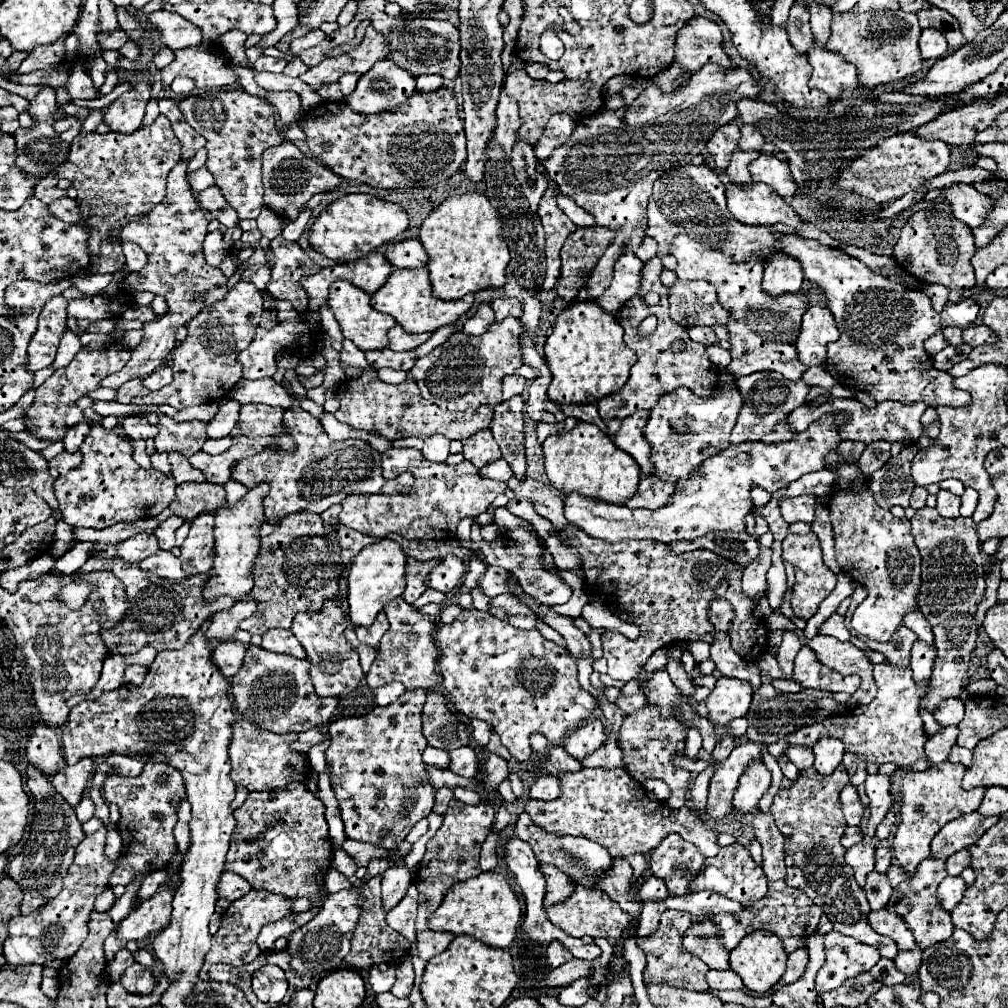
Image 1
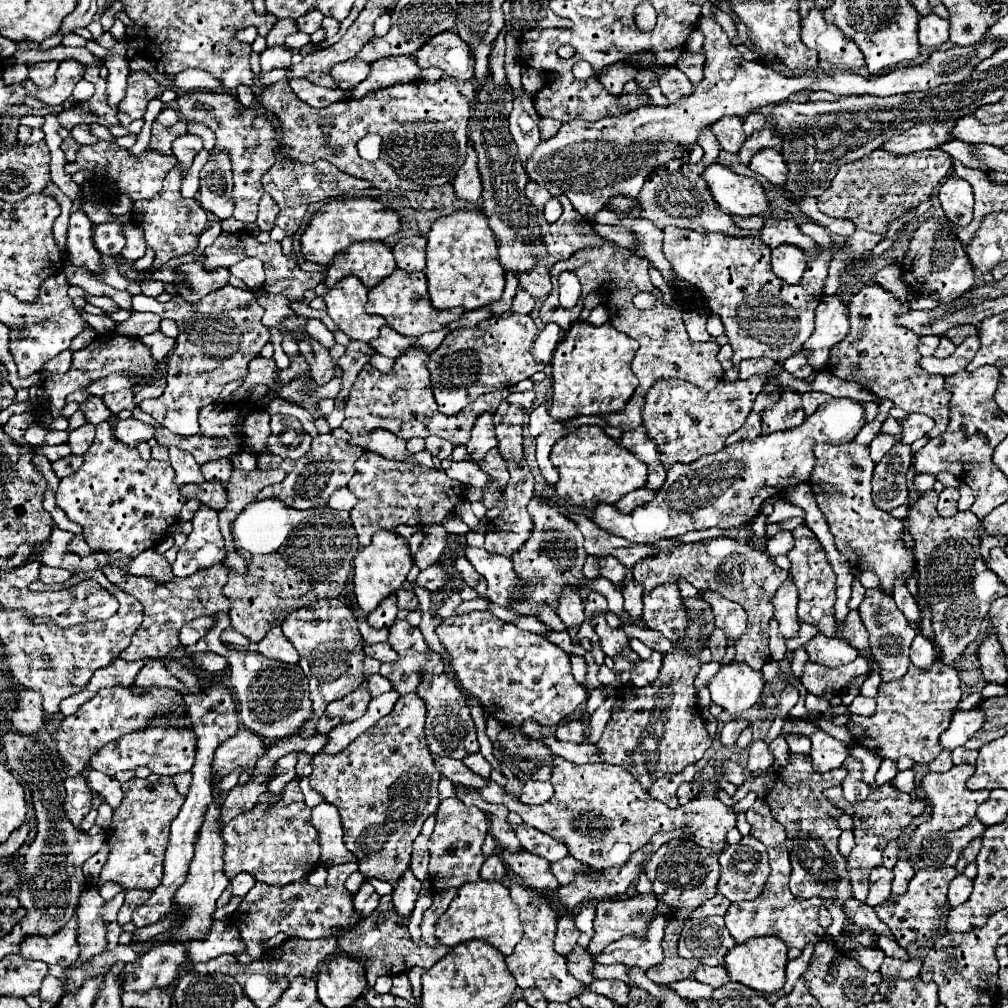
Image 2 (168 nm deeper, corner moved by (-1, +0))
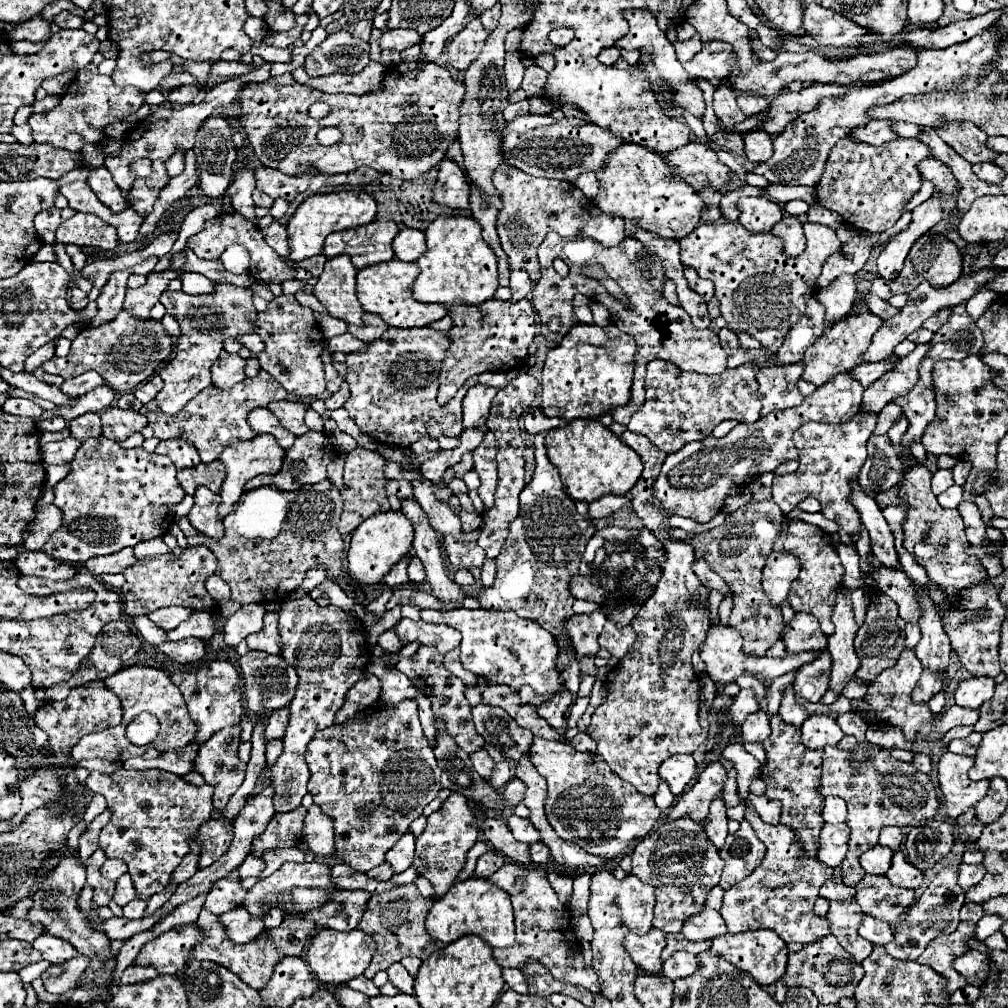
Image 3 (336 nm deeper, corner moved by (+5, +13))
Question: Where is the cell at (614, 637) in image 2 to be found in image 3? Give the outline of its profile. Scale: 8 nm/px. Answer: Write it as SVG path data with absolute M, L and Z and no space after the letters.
M606 622L604 626L604 632L600 634L598 638L598 644L602 648L606 648L612 656L616 658L622 658L630 648L632 648L632 642L636 642L636 634L630 626L618 630L612 622Z

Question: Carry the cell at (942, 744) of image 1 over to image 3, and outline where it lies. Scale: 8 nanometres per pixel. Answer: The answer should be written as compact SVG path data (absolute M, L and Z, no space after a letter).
M972 676L960 682L960 686L954 692L954 700L958 706L964 708L980 708L984 702L992 698L994 686L996 682L988 676Z

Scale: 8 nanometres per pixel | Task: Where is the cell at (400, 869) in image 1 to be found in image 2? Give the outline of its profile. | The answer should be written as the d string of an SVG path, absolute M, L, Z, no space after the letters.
M402 695L394 709L336 755L314 755L310 785L334 803L342 817L344 843L356 855L360 873L398 885L410 867L412 843L424 821L436 813L438 781L424 737L426 707L418 695Z

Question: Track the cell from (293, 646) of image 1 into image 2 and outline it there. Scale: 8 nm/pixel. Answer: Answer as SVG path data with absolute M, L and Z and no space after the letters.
M274 627L266 633L266 637L258 643L258 651L268 659L278 659L284 663L298 663L298 651L294 645L284 637L280 627Z

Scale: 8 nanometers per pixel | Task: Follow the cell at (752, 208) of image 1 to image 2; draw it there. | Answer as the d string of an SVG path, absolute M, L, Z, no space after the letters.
M714 163L704 171L704 179L724 213L754 217L772 209L760 181L732 173L728 167Z

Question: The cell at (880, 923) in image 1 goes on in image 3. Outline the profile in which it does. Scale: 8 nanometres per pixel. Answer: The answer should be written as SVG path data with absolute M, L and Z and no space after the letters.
M830 876L824 886L820 886L820 896L826 900L844 900L844 898L852 898L852 890L850 886L844 886L842 880L838 880L836 876Z

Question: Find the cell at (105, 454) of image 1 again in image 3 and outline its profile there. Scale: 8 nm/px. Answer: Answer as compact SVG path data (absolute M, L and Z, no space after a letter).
M104 436L90 438L82 442L76 458L70 462L72 472L58 486L54 486L54 506L62 510L62 526L46 542L46 554L56 560L84 564L94 556L108 556L126 546L136 546L140 542L164 536L174 522L174 506L184 498L184 490L176 480L176 466L172 460L160 454L150 454L144 448L120 448Z

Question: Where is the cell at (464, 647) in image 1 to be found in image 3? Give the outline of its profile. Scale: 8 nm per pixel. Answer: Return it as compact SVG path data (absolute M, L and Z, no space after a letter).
M422 608L420 618L424 622L450 624L462 634L462 656L460 662L466 670L472 670L476 676L484 676L492 682L506 684L514 690L520 690L524 684L532 686L536 694L548 698L556 694L562 686L560 672L556 670L556 640L548 630L544 630L538 622L518 618L512 612L496 612L496 610L430 610Z

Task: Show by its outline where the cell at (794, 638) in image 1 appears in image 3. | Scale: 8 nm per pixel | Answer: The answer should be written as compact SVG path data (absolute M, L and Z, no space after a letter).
M786 550L772 552L768 556L762 572L764 572L762 586L764 586L766 594L770 596L770 602L774 606L780 606L788 598L790 584L798 578L800 560L794 558L794 554L786 552Z

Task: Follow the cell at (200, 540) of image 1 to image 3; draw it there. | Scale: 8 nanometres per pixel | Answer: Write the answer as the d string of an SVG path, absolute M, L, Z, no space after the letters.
M198 486L194 492L194 506L188 512L188 520L190 524L210 536L210 538L222 538L224 536L224 524L218 518L218 504L220 504L220 496L210 492L204 486Z

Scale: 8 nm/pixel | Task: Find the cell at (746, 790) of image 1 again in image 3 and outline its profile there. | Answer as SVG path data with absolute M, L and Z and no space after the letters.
M758 710L748 714L744 724L740 726L740 734L746 742L764 742L770 734L770 716L766 710Z

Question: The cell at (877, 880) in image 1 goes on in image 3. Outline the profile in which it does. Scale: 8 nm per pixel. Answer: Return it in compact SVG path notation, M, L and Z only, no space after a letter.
M874 846L860 856L860 866L868 874L886 874L892 864L892 856L894 856L894 852L890 848Z

